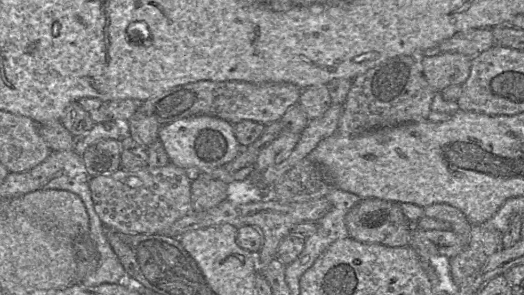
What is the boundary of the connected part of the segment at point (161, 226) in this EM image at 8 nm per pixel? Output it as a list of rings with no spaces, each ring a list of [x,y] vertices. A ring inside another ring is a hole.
[[[168,163],[163,167],[145,166],[139,170],[119,169],[90,180],[93,206],[105,228],[122,234],[166,233],[175,222],[193,212],[191,172]]]

